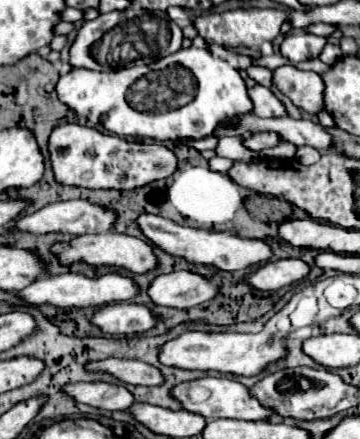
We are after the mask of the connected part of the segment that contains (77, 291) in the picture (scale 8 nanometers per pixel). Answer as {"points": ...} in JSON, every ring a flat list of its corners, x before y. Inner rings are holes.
{"points":[[67,272,67,274,59,274,59,276,39,278,39,280,35,280,35,284,27,286,19,294,23,296,25,302,29,302,33,306,53,304,57,308,71,308,71,306,75,306,75,308,89,308,89,306,101,308,101,306,111,304,111,302,133,300,139,294,139,286,129,276,121,276,117,272,107,272,107,274,101,274,97,278,87,278,83,274]]}

